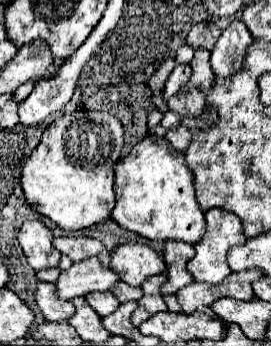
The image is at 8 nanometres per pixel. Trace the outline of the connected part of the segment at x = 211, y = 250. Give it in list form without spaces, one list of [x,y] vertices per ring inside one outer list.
[[[212,208],[206,212],[206,232],[202,240],[194,246],[196,256],[188,262],[186,270],[194,276],[198,282],[208,282],[208,284],[220,284],[228,274],[228,264],[226,264],[226,252],[242,244],[246,240],[242,232],[240,218],[236,214],[222,210],[222,208]]]

